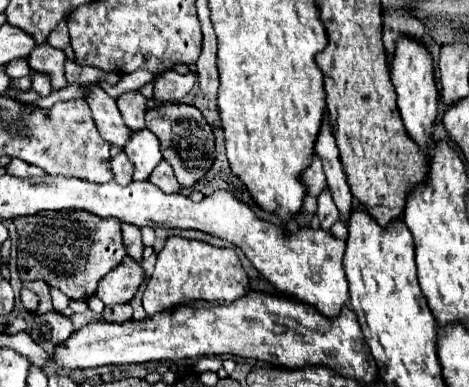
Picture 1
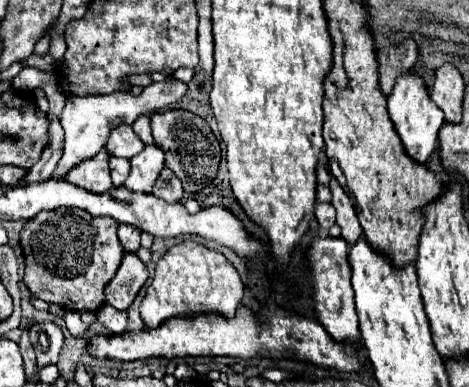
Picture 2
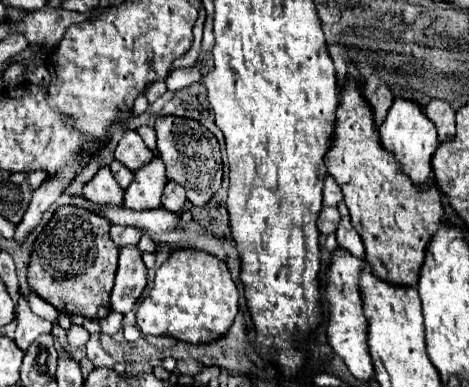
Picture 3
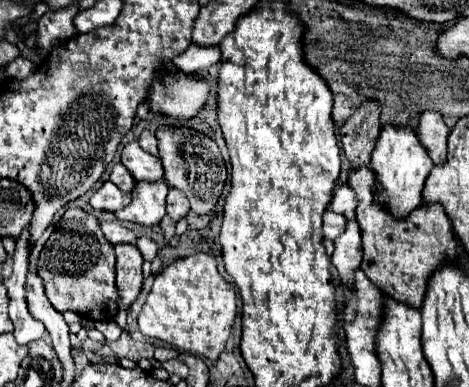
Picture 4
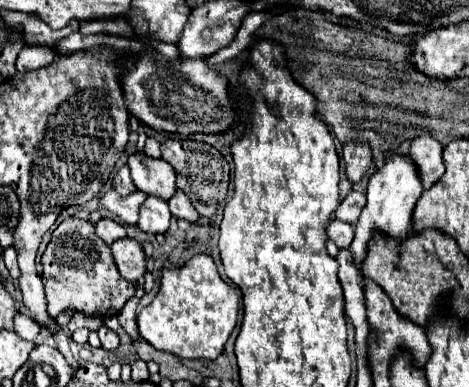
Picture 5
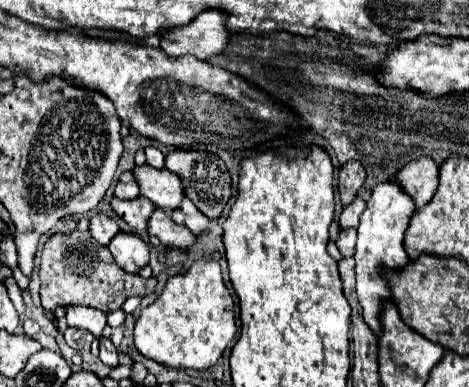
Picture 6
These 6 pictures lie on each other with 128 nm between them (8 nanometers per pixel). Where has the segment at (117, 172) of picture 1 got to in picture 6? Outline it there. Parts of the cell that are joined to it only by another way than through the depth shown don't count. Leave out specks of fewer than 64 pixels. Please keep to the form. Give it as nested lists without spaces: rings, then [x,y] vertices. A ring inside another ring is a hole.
[[[124,172],[116,184],[116,190],[114,190],[114,196],[120,198],[120,200],[134,200],[140,196],[140,188],[134,180],[134,174],[132,172]]]

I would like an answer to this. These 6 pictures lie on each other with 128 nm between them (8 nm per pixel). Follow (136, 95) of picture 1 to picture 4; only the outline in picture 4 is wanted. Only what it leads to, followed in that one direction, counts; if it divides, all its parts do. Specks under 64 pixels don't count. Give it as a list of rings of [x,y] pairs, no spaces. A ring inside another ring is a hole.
[[[144,130],[142,132],[142,136],[140,136],[140,140],[138,140],[138,144],[140,144],[140,148],[144,148],[148,154],[152,154],[152,156],[158,156],[158,146],[156,146],[156,136],[150,132],[150,130]]]

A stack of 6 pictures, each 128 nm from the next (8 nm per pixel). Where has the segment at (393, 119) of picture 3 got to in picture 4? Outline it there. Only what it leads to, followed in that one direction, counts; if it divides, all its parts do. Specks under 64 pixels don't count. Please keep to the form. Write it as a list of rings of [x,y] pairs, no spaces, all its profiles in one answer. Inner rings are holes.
[[[386,126],[380,132],[376,148],[372,152],[370,168],[376,176],[376,204],[382,204],[394,218],[406,218],[414,208],[422,204],[424,182],[432,170],[432,160],[424,152],[422,144],[416,140],[416,132],[410,128],[394,128]]]

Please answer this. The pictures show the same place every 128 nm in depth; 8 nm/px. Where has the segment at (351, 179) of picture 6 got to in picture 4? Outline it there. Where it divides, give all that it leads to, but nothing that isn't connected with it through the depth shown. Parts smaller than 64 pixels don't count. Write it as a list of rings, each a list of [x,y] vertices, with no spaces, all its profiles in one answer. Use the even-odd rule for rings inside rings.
[[[364,104],[364,108],[356,110],[350,120],[340,128],[342,148],[352,168],[362,168],[370,164],[370,154],[380,134],[378,122],[378,106],[380,104]]]

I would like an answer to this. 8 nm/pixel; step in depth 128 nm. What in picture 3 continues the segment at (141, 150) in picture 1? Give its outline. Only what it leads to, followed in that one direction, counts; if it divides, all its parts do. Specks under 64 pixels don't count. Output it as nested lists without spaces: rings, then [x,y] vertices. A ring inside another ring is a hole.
[[[156,156],[152,164],[134,172],[134,182],[128,186],[124,194],[124,208],[140,212],[140,210],[156,210],[162,206],[160,198],[164,192],[168,178],[162,160]]]

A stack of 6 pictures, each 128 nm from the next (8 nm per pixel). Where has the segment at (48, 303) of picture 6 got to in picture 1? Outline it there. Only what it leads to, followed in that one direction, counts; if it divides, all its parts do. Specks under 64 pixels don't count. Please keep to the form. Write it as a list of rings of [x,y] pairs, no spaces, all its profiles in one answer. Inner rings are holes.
[[[58,210],[20,216],[14,224],[18,230],[20,280],[44,280],[50,288],[58,288],[70,300],[92,298],[98,282],[126,256],[120,220],[116,218],[100,218],[84,210]]]

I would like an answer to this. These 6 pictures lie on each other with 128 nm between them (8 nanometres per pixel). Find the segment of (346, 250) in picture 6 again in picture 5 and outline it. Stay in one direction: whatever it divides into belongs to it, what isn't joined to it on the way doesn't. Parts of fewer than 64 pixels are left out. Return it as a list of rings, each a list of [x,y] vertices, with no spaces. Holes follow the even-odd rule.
[[[332,220],[328,226],[328,238],[342,250],[348,248],[354,236],[354,228],[350,224],[340,224],[338,220]]]

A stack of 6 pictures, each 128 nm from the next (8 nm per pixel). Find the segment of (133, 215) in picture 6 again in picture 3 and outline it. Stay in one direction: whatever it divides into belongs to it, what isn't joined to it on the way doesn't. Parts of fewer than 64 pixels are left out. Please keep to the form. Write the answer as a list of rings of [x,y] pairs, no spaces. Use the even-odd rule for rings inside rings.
[[[108,166],[100,168],[100,172],[94,176],[92,182],[84,186],[84,198],[92,200],[94,204],[108,204],[108,206],[120,206],[124,200],[124,190],[114,180]]]

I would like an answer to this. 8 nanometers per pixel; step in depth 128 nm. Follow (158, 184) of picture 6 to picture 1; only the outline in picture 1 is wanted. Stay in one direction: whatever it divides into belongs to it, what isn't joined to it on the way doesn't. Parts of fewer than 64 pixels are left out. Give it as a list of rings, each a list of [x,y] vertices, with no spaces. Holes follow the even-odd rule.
[[[96,84],[86,86],[90,90],[90,96],[86,98],[90,110],[92,110],[92,118],[94,124],[100,132],[100,136],[112,144],[114,148],[124,148],[132,136],[132,130],[124,124],[122,114],[116,106],[116,100],[112,100],[102,88],[98,88]]]

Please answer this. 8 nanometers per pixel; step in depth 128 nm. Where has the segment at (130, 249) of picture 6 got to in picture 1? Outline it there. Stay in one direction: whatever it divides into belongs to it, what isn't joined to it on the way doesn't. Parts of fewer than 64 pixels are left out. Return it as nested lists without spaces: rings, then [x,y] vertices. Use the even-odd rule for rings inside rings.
[[[126,256],[122,264],[118,264],[112,272],[108,272],[104,280],[100,280],[96,296],[104,304],[126,304],[134,298],[142,280],[144,280],[144,268],[140,266],[140,262]]]

